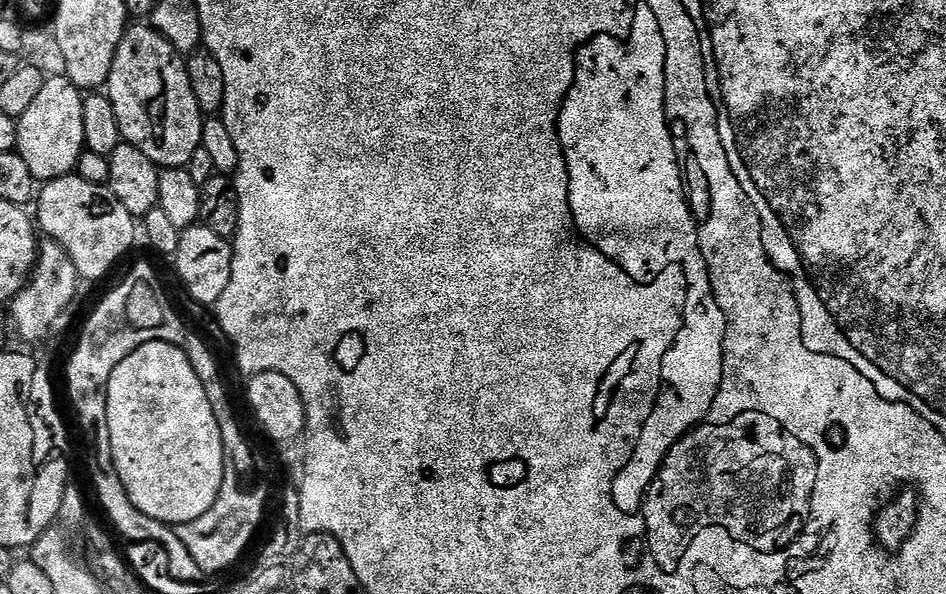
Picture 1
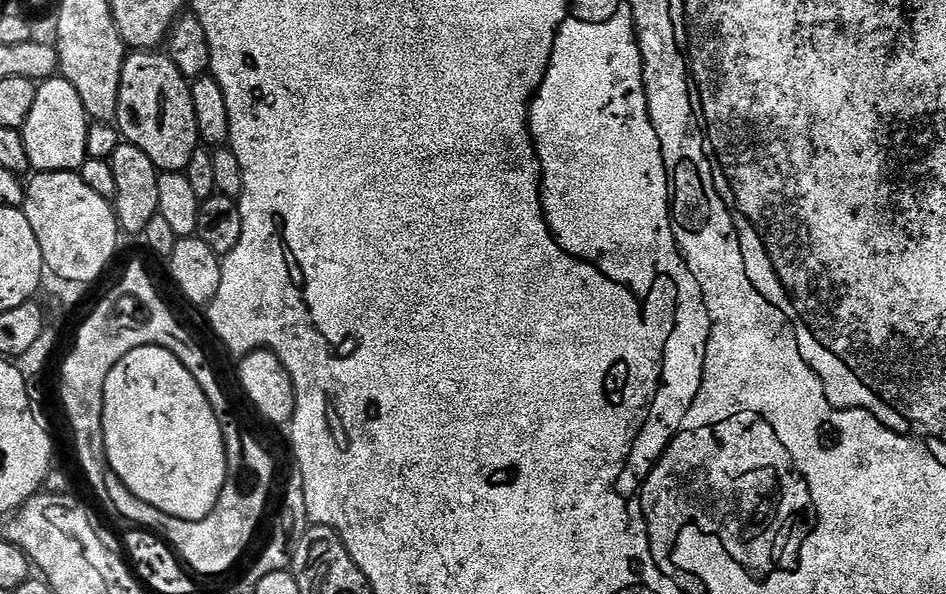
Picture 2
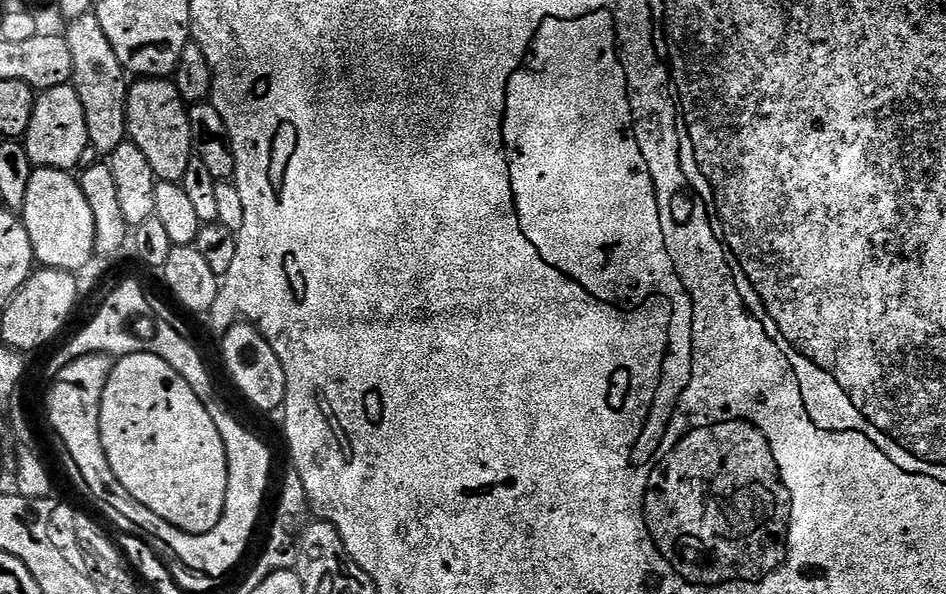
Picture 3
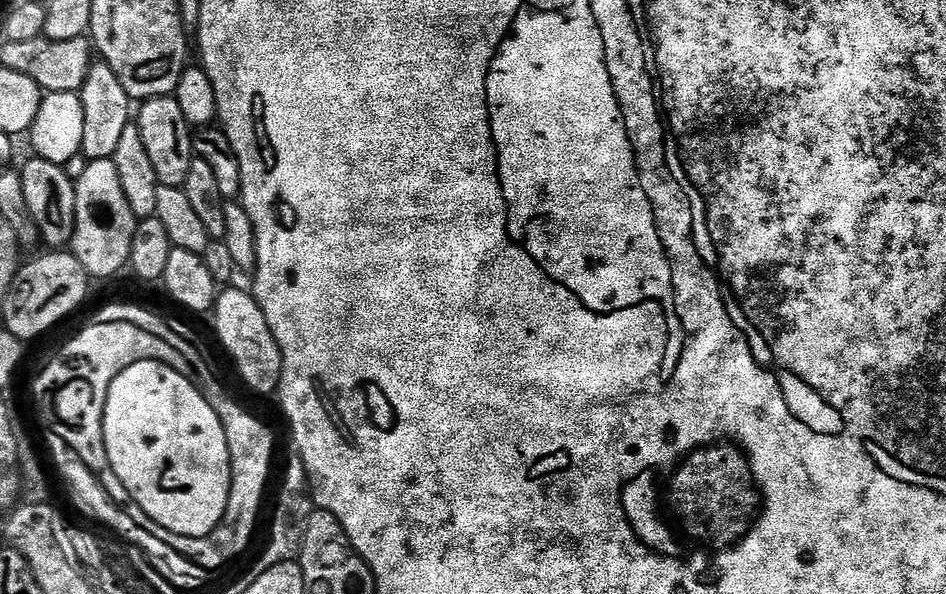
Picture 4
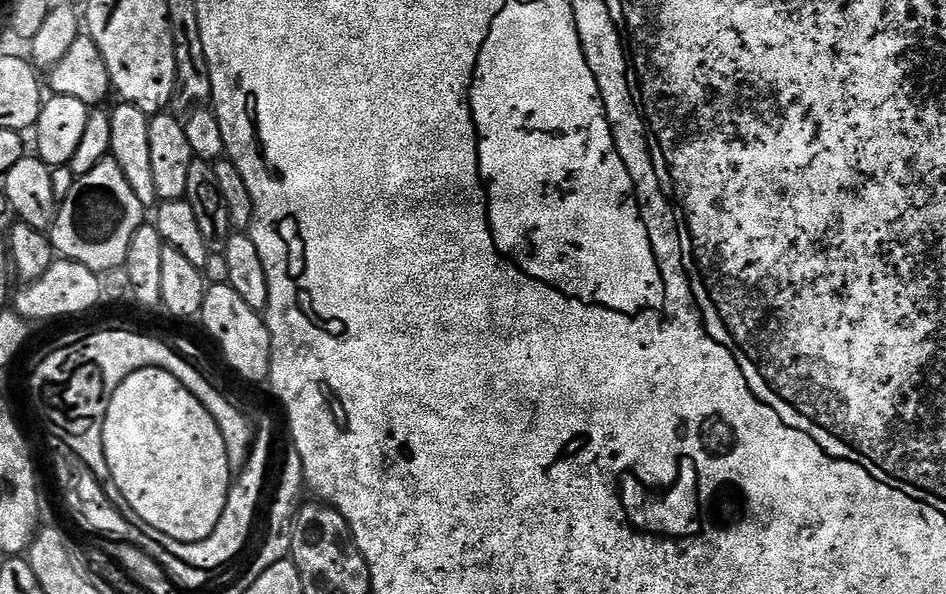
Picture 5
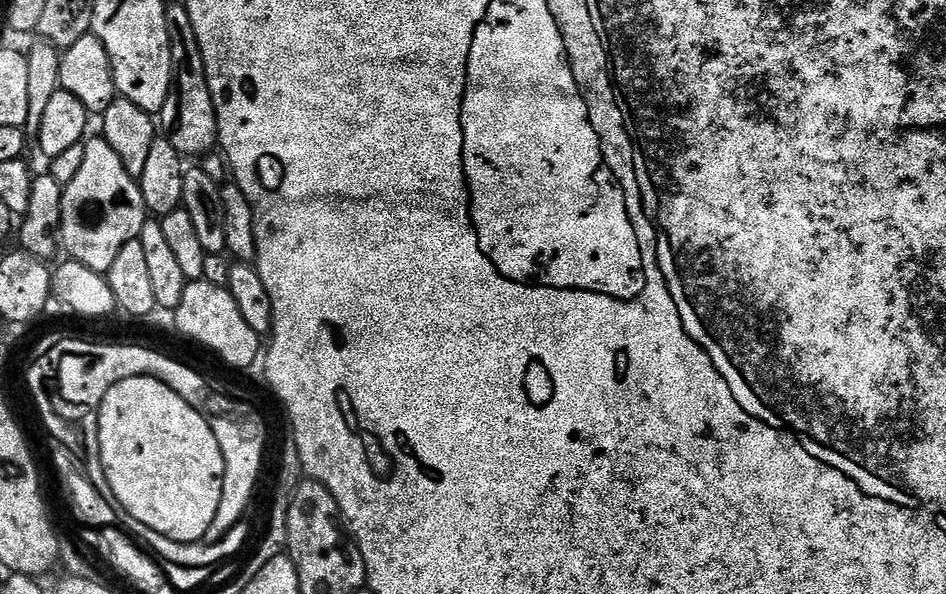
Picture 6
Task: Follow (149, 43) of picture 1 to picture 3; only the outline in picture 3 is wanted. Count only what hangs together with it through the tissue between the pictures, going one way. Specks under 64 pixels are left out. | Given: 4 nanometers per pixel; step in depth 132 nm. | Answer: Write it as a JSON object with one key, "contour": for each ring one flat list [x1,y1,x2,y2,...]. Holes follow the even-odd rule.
{"contour":[[140,78,129,87,128,101,126,102,126,122,128,123,128,140,146,154,146,162,150,162,150,170,154,170,157,181,181,183,186,174,186,166,190,166,194,149,190,134,189,105,178,94,175,83,168,78]]}

